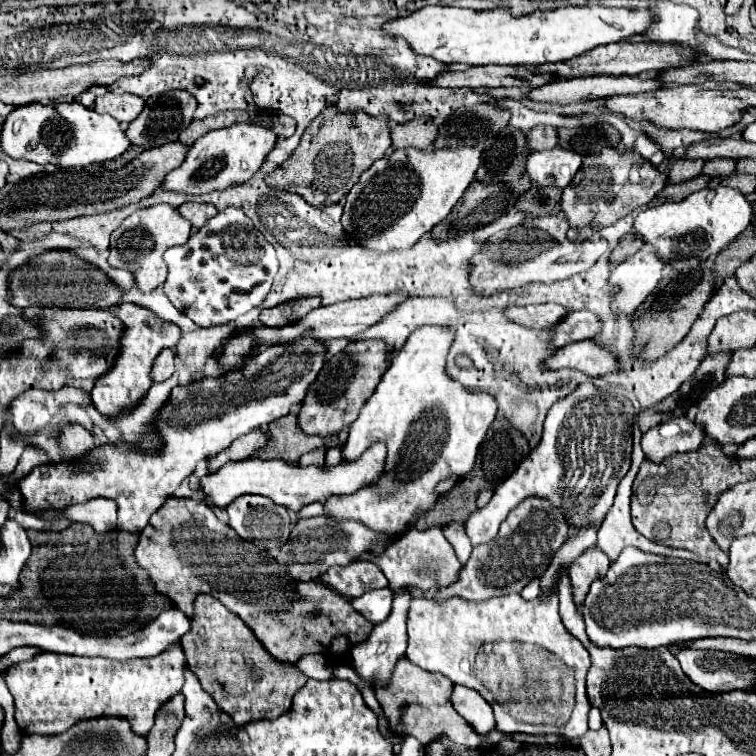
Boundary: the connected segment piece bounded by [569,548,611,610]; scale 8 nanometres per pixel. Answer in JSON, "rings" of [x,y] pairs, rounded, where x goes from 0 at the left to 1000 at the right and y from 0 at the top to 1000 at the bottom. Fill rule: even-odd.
{"rings":[[[779,725],[774,728],[774,733],[769,733],[761,746],[753,749],[753,767],[755,767],[755,778],[758,778],[758,791],[761,791],[761,802],[769,807],[774,788],[779,783],[779,775],[798,765],[806,754],[806,738],[790,728],[790,725]]]}

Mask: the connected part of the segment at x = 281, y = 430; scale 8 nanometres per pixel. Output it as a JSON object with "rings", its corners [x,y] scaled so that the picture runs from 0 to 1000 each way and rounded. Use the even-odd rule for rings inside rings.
{"rings":[[[380,548],[353,566],[353,587],[345,595],[337,595],[337,606],[345,608],[377,608],[377,611],[393,611],[403,598],[414,593],[430,590],[448,590],[446,577],[438,579],[422,579],[422,577],[406,577],[390,563],[390,548]],[[385,593],[385,606],[382,606]]]}

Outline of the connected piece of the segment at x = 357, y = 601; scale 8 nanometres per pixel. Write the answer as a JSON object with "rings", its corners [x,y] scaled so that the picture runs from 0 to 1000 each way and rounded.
{"rings":[[[504,778],[504,780],[491,780],[483,783],[475,791],[467,791],[464,799],[467,804],[480,812],[491,825],[501,825],[507,823],[515,812],[517,812],[517,802],[520,802],[520,791],[522,791],[522,780],[517,778]]]}

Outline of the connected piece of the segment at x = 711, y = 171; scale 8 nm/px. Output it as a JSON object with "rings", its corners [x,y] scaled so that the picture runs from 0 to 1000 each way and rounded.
{"rings":[[[946,209],[946,212],[940,212],[940,214],[935,214],[935,217],[930,220],[930,228],[927,228],[927,230],[938,233],[938,235],[954,235],[956,230],[964,233],[964,230],[970,230],[970,228],[972,228],[972,212]]]}

